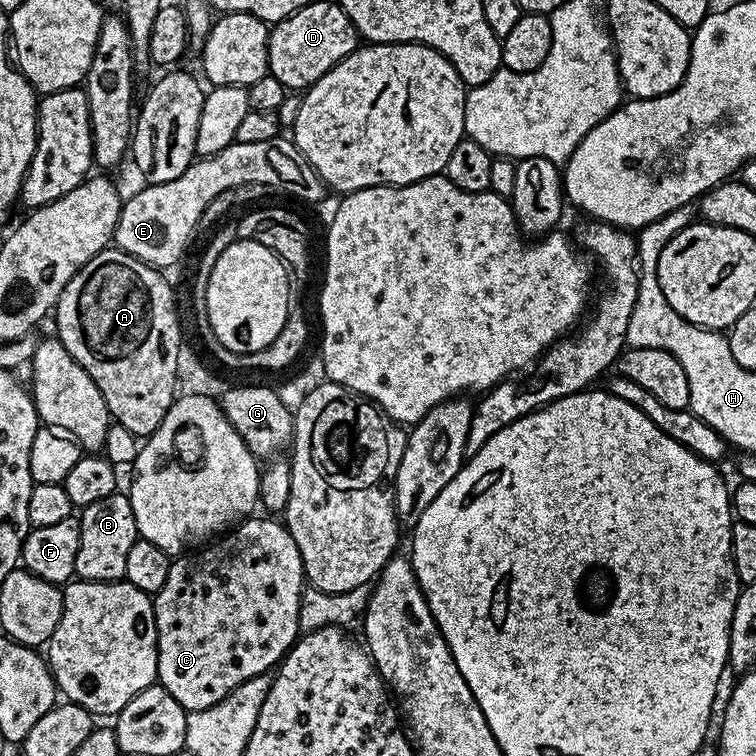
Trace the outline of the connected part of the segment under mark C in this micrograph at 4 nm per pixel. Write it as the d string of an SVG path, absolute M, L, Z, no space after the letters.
M245 519L239 527L229 531L223 538L217 539L215 542L193 551L191 554L177 555L172 560L170 574L166 574L166 586L162 586L162 590L155 593L156 645L158 646L158 670L156 671L156 679L159 687L164 688L170 694L174 694L174 702L181 704L187 713L206 710L210 706L222 702L222 698L226 698L226 694L230 694L230 690L242 686L242 682L246 682L255 676L263 676L269 670L275 669L280 661L283 660L284 655L288 653L288 649L296 643L298 637L301 635L300 596L304 593L306 587L302 554L298 554L298 546L294 542L294 538L288 533L287 527L279 519L256 519Z

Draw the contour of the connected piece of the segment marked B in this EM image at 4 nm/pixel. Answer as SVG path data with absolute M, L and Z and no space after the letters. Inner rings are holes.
M112 492L110 498L101 498L79 513L76 576L81 580L122 580L126 577L126 558L130 554L130 546L134 546L138 539L138 533L132 501L122 492Z

